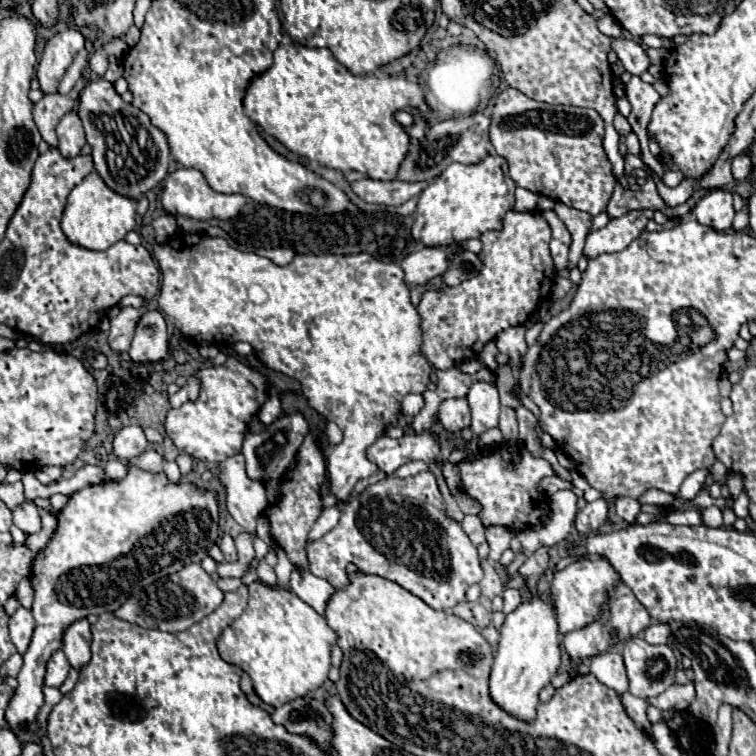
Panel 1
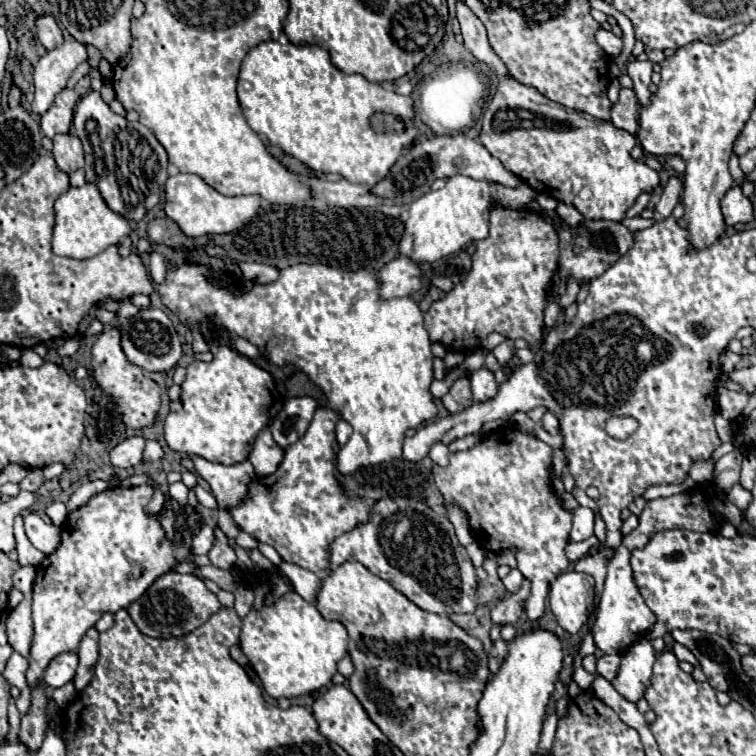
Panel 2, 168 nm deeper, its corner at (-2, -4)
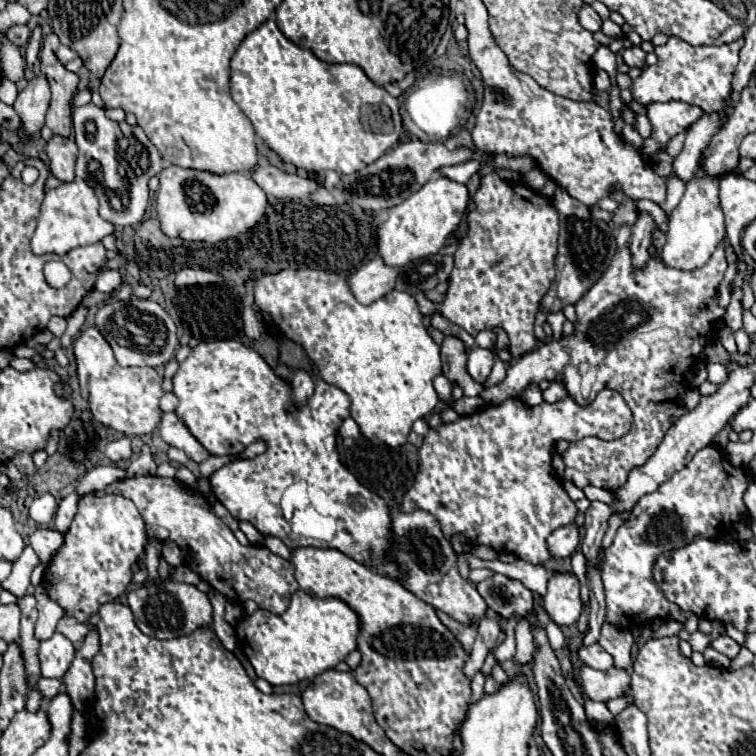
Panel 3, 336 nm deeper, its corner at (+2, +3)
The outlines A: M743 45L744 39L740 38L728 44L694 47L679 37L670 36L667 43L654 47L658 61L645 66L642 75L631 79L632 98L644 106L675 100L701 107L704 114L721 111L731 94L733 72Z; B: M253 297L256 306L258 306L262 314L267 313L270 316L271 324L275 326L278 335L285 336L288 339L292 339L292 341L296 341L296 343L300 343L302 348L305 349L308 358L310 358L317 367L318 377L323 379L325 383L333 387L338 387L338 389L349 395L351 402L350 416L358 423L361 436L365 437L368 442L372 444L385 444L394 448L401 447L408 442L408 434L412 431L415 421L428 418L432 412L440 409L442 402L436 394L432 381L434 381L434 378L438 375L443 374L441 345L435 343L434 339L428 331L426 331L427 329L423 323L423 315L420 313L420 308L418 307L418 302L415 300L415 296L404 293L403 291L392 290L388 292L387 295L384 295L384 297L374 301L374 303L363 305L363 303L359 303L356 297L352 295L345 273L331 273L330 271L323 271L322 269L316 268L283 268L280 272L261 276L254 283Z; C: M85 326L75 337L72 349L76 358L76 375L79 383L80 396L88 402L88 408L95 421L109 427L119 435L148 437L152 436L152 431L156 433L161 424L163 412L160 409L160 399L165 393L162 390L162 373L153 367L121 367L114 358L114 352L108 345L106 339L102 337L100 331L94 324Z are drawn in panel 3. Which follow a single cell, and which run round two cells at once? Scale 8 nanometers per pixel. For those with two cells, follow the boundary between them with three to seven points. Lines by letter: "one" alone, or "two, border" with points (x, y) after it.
A: one
B: one
C: one

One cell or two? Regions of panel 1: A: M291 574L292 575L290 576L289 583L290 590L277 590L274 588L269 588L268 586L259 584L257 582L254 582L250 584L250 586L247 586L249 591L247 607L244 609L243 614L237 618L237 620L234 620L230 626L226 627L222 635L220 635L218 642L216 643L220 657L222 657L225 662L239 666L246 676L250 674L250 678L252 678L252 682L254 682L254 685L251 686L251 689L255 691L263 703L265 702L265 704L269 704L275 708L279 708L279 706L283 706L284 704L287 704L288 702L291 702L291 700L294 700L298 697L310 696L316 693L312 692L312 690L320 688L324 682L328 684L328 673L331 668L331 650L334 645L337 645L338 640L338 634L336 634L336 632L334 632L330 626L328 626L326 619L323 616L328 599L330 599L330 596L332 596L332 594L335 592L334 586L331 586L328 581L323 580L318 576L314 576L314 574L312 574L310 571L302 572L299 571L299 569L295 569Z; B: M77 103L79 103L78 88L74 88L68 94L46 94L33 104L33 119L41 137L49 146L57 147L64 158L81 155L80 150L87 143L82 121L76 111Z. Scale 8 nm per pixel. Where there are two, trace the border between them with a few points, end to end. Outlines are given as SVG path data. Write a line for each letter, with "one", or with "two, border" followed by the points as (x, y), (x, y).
A: two, border (290, 590), (306, 603), (322, 615)
B: two, border (75, 110), (73, 109), (66, 113), (54, 128), (57, 147)

